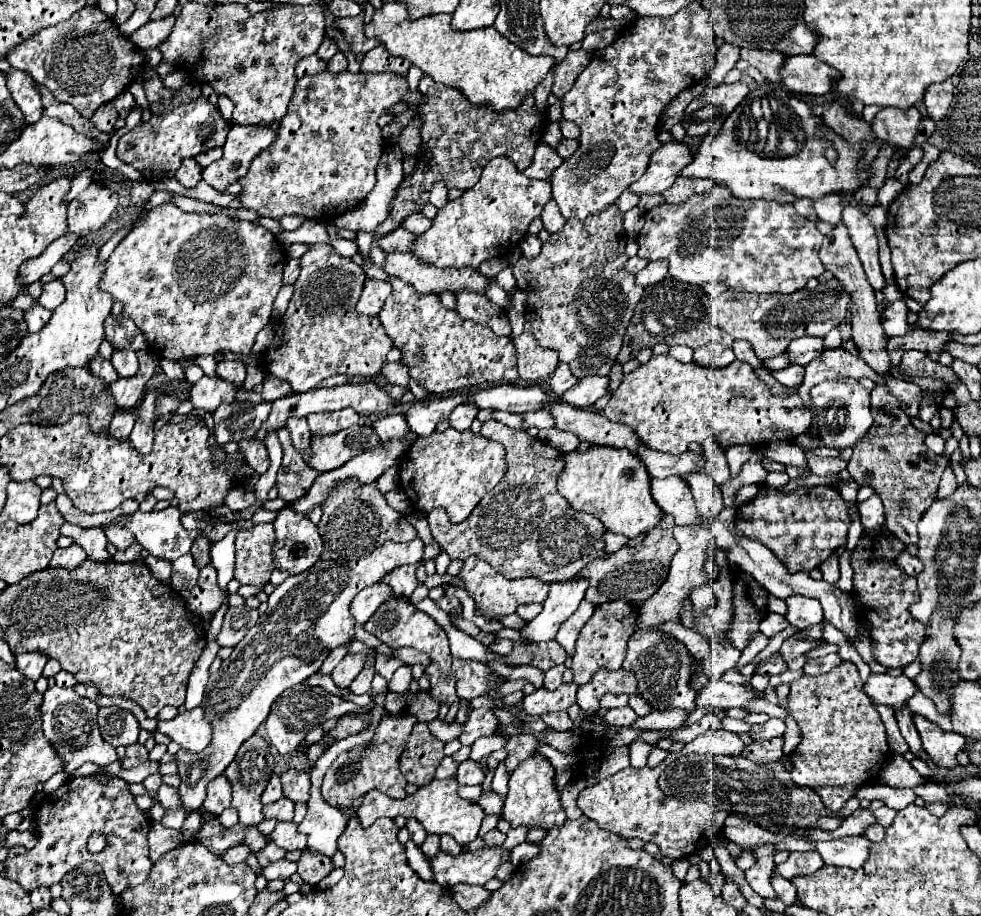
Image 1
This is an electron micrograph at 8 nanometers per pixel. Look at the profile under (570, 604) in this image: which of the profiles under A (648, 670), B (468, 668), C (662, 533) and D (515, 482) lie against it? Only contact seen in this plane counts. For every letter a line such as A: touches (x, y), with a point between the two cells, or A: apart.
A: apart
B: apart
C: touches (588, 583)
D: touches (563, 579)

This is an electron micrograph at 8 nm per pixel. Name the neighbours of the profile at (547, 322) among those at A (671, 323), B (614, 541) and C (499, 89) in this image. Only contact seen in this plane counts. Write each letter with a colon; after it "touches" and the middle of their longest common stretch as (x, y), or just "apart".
A: touches (628, 324)
B: apart
C: apart

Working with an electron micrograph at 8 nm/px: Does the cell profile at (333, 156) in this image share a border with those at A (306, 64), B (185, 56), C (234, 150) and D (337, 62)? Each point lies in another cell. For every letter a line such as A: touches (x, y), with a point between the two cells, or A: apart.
A: touches (312, 74)
B: touches (290, 100)
C: touches (261, 151)
D: touches (334, 73)

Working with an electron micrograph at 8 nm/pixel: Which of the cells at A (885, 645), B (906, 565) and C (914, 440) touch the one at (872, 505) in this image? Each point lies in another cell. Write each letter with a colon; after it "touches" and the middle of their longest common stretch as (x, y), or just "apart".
A: touches (873, 529)
B: apart
C: touches (883, 508)

